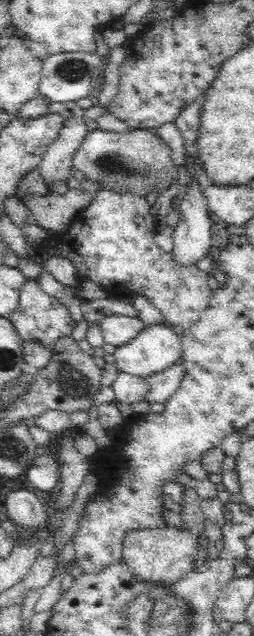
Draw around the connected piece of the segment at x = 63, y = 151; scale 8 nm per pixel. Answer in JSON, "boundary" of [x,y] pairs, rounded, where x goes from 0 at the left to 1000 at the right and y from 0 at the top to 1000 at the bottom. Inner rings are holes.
{"boundary":[[[323,184],[256,186],[217,220],[185,230],[189,236],[173,239],[146,267],[165,272],[205,302],[213,288],[268,283],[291,239],[346,206]]]}

